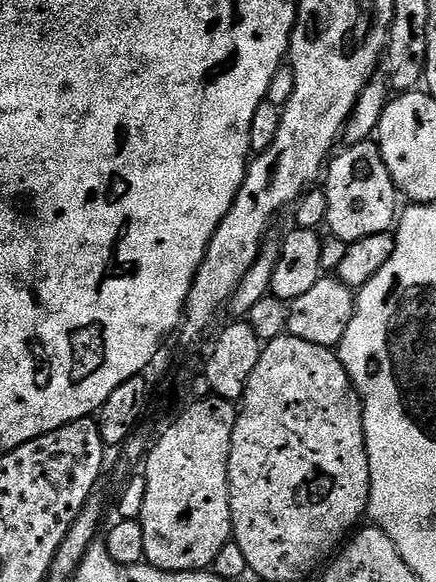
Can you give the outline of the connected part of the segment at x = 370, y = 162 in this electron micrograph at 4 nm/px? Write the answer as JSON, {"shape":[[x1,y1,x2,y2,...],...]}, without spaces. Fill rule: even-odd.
{"shape":[[372,139,364,140,362,144,348,145,344,150,346,152,338,151,328,161,323,176,327,198,325,224,332,235,350,245,363,238,371,238,371,234,383,234,394,227,399,216,399,193,383,162,381,147]]}

